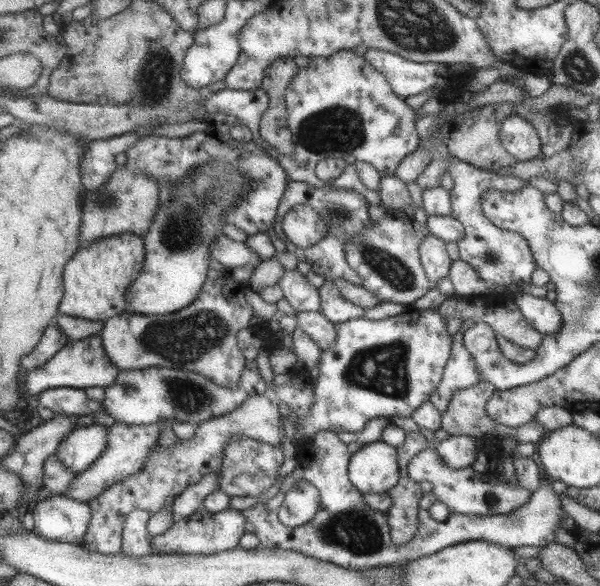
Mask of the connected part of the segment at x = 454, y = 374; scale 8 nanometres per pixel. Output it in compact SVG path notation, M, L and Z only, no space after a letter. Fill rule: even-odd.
M468 317L453 336L450 359L444 368L443 378L437 385L436 391L430 396L429 401L432 401L434 407L441 413L448 409L452 396L458 390L472 387L482 380L476 361L463 342L465 331L474 326L476 320Z

